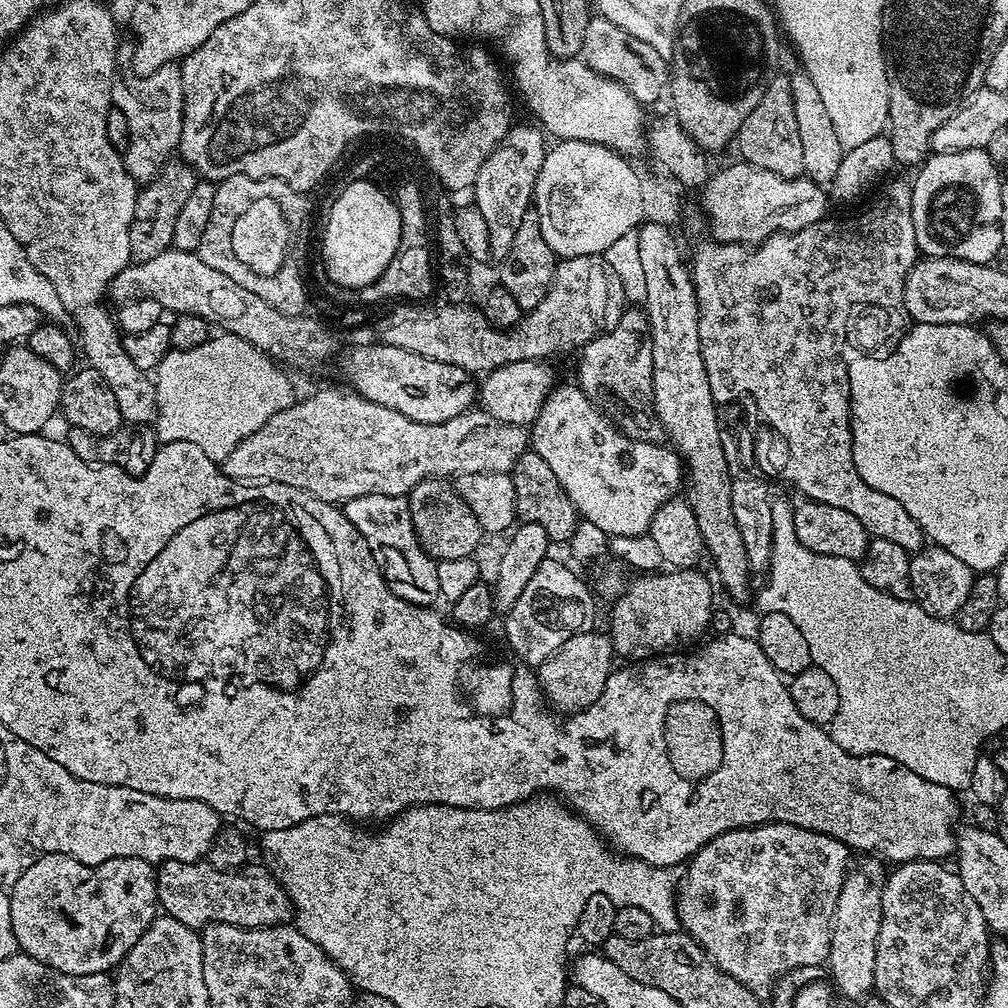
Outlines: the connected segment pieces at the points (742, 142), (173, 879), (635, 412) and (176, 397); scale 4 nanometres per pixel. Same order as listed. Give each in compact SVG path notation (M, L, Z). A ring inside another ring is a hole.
M773 75L772 79L763 85L762 102L748 109L748 117L746 122L742 122L734 144L735 147L740 147L739 159L743 163L770 170L770 174L778 174L782 178L804 176L802 137L798 134L798 122L794 119L790 79L787 75L780 75Z
M167 860L156 868L156 899L159 907L163 915L178 918L178 922L186 922L186 926L197 930L203 930L208 924L229 924L239 928L275 928L277 924L288 924L294 916L292 900L267 867L250 867L224 871L198 860L194 862Z
M625 311L616 327L601 332L589 344L584 345L579 353L580 365L576 368L574 380L586 394L586 398L592 400L616 425L619 432L632 440L660 444L665 439L665 434L652 401L654 358L652 345L647 335L644 335L647 330L648 318L643 311ZM636 332L640 332L640 336Z
M216 334L206 343L185 352L170 350L166 358L156 367L154 383L156 386L156 418L154 431L163 443L194 442L202 449L206 458L223 462L242 438L254 434L274 414L286 410L293 402L292 384L277 361L260 352L250 342L237 336Z

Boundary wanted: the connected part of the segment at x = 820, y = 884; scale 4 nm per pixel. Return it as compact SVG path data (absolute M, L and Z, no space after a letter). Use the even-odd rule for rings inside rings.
M758 824L751 828L731 828L730 831L716 836L693 854L687 861L688 869L684 877L679 877L676 894L676 916L680 919L680 928L693 937L708 953L709 959L722 969L726 975L732 975L747 987L756 997L763 997L773 987L774 981L790 968L820 966L827 961L831 946L832 915L835 914L835 903L846 875L844 863L850 856L850 850L838 838L830 838L821 832L811 832L793 824Z

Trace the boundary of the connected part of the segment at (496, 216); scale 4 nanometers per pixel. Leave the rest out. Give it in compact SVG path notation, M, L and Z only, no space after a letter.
M513 123L504 133L504 139L492 149L482 170L478 170L474 185L474 203L482 210L486 230L490 234L491 259L499 262L506 258L514 233L522 226L522 218L530 211L536 194L536 179L542 170L546 151L546 136L539 127Z

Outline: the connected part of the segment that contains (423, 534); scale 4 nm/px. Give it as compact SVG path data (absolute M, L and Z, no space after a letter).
M429 478L418 482L418 486L414 486L407 497L418 542L433 560L439 562L477 555L476 547L480 544L480 536L482 537L480 523L447 479Z

